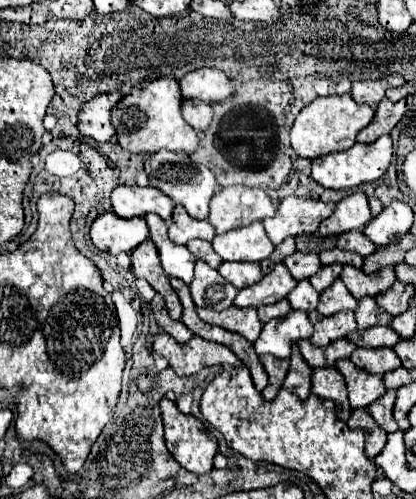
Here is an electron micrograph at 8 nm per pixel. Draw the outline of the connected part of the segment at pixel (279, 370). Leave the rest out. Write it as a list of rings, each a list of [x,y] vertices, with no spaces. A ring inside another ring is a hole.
[[[270,355],[260,357],[260,361],[262,361],[262,365],[264,365],[266,373],[268,373],[268,379],[270,379],[268,385],[266,385],[266,389],[262,391],[262,397],[264,397],[266,401],[270,401],[270,399],[274,399],[276,393],[280,391],[282,381],[284,381],[284,377],[286,377],[286,373],[288,373],[290,363],[288,363],[288,359],[272,359]]]

